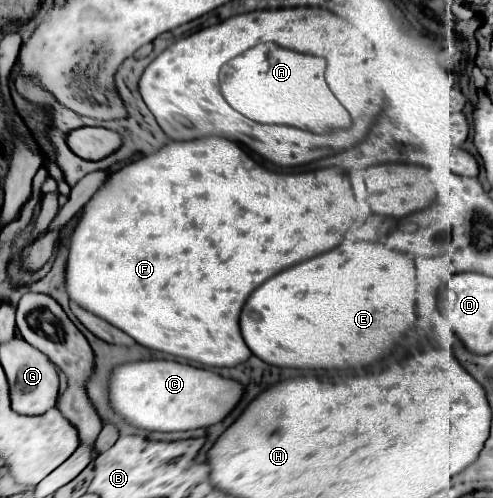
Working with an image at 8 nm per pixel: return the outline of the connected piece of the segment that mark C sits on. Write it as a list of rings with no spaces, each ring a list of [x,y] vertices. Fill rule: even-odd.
[[[133,361],[115,367],[109,375],[109,403],[131,427],[145,431],[187,431],[209,427],[229,415],[239,403],[243,387],[237,381],[177,361]]]

